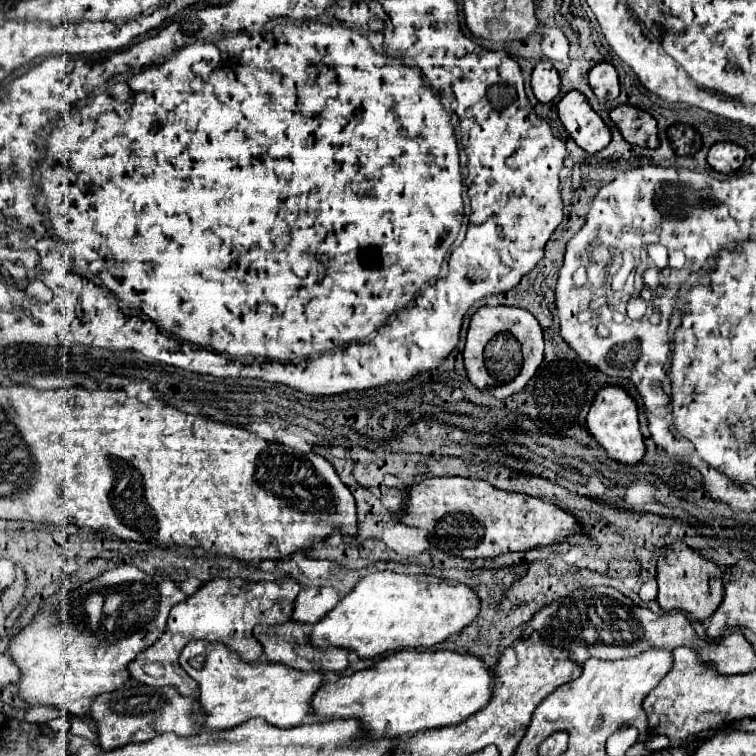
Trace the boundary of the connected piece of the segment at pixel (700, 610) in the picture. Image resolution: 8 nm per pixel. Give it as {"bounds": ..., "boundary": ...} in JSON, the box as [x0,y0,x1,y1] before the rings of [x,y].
{"bounds":[658,540,724,622],"boundary":[[[676,540],[672,546],[660,550],[658,558],[658,604],[662,610],[680,610],[692,614],[696,620],[704,622],[710,618],[716,608],[722,602],[724,596],[724,584],[722,584],[724,572],[710,560],[702,558],[700,552],[688,548],[682,540]]]}

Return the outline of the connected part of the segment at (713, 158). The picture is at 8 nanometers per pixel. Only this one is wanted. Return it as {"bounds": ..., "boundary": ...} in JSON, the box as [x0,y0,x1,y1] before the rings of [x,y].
{"bounds":[708,142,746,174],"boundary":[[[716,142],[708,152],[708,164],[722,174],[736,172],[742,166],[744,158],[746,150],[732,142]]]}

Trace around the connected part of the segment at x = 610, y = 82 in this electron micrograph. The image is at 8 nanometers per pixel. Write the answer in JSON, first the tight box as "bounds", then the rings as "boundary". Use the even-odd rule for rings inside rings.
{"bounds":[588,62,620,100],"boundary":[[[608,62],[596,64],[588,74],[588,82],[590,82],[592,92],[600,100],[608,100],[608,96],[618,96],[618,92],[620,92],[618,74],[616,74],[614,66]]]}

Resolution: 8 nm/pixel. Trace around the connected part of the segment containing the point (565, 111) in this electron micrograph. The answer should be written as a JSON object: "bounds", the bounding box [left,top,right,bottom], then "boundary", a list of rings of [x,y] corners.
{"bounds":[558,92,610,154],"boundary":[[[568,92],[558,102],[558,116],[570,138],[586,152],[596,154],[610,144],[610,130],[602,118],[590,108],[584,94]]]}

